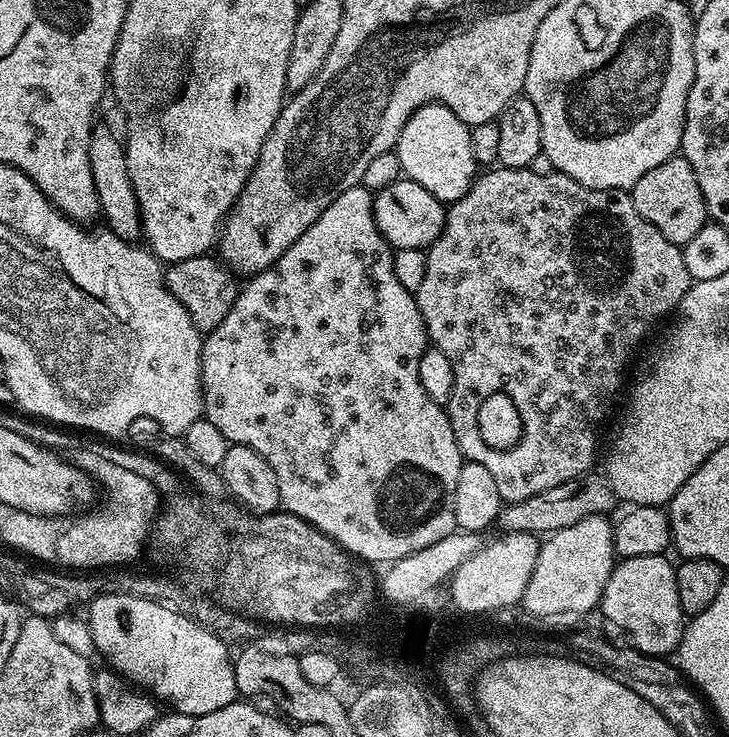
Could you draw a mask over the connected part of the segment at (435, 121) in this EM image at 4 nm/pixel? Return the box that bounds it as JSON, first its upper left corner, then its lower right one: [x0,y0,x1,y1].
[395,104,478,205]

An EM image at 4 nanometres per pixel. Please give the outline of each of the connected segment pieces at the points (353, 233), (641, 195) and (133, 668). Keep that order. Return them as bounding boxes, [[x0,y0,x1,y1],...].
[[200,186,462,566],[630,155,709,246],[86,590,237,716]]

